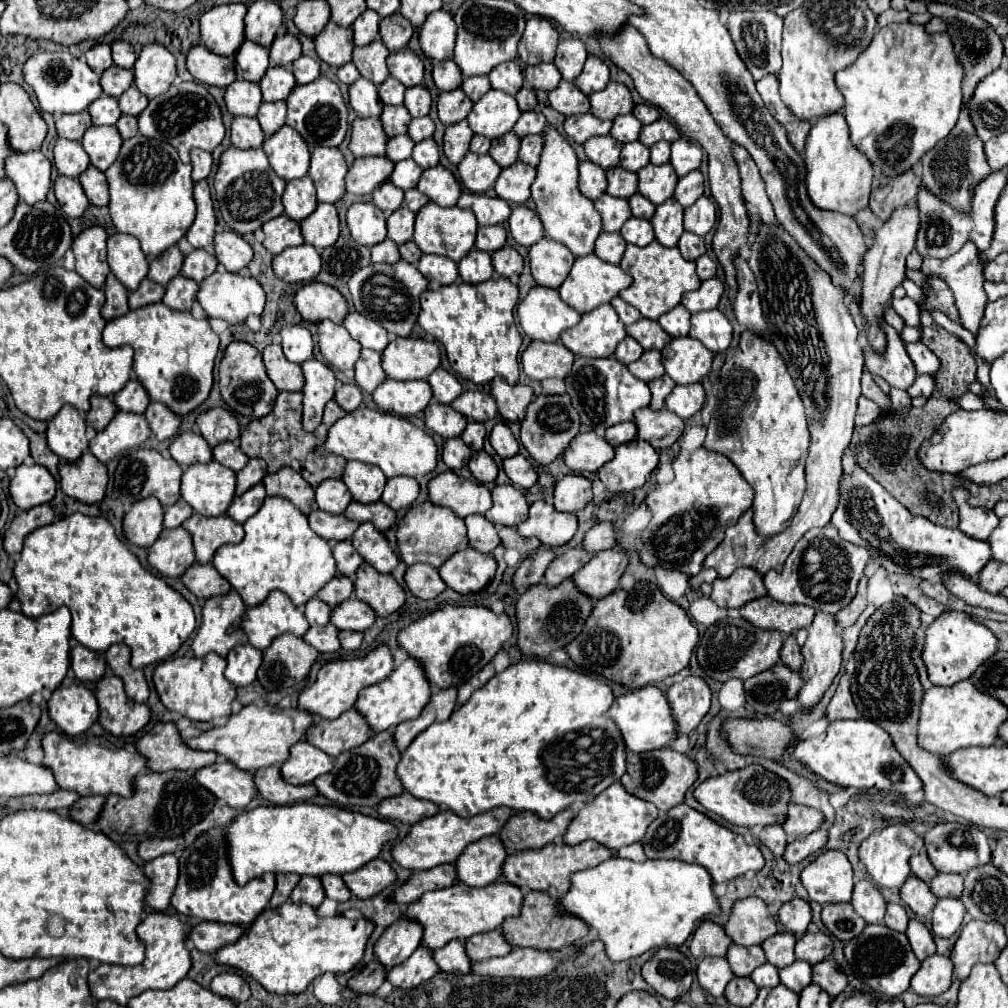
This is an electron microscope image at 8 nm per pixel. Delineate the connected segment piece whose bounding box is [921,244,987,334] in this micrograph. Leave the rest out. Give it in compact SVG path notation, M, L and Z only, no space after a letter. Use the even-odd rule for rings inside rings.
M965 244L957 254L945 258L945 260L933 260L933 258L925 258L923 260L923 266L921 266L921 272L925 276L933 276L933 274L939 274L945 278L945 282L949 284L949 288L953 290L953 296L955 296L955 304L961 312L961 320L963 320L963 326L973 334L977 332L977 324L981 322L981 312L985 310L985 304L987 304L987 296L985 296L985 290L983 290L983 266L981 266L981 260L979 260L979 250L973 246L973 244Z

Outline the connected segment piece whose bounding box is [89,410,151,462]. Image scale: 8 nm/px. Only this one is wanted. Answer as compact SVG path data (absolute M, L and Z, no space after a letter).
M117 412L109 426L89 442L89 450L101 460L109 462L119 452L129 448L139 448L151 436L151 428L143 414Z

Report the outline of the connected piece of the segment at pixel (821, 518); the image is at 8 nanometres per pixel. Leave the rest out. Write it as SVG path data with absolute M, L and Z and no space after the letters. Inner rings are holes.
M757 218L753 234L757 234L757 238L751 246L749 266L761 292L763 316L769 324L767 334L795 380L809 422L811 446L805 468L807 492L789 528L781 532L781 536L773 536L769 544L765 544L765 540L757 540L749 510L735 526L729 526L723 542L705 560L705 568L715 568L719 578L729 578L731 572L743 566L757 570L761 576L769 570L781 570L793 546L807 530L829 524L837 508L837 484L843 474L841 458L853 434L855 408L861 396L859 382L863 372L863 352L857 342L859 330L845 306L847 294L833 286L829 276L821 272L821 268L817 268L801 248L797 248L797 242L785 234L781 226L761 226L761 220Z

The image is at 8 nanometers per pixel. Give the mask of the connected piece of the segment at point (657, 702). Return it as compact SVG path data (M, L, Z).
M645 686L615 698L611 708L607 710L607 716L617 724L621 738L631 752L651 752L667 746L675 738L675 720L669 702L657 686Z

